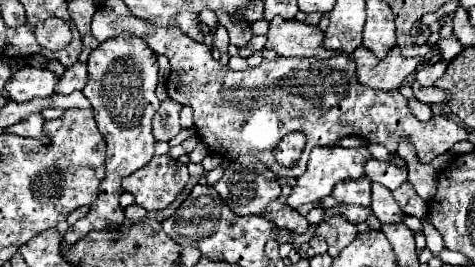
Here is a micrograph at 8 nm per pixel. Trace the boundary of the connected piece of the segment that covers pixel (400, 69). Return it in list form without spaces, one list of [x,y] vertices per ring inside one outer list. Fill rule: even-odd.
[[[395,45],[385,55],[385,59],[377,59],[367,47],[357,47],[353,51],[353,61],[357,63],[357,79],[373,89],[399,89],[407,75],[411,75],[419,63],[417,57],[403,57],[401,49]]]

